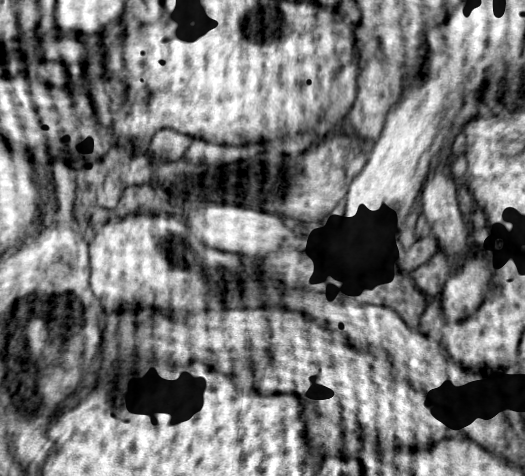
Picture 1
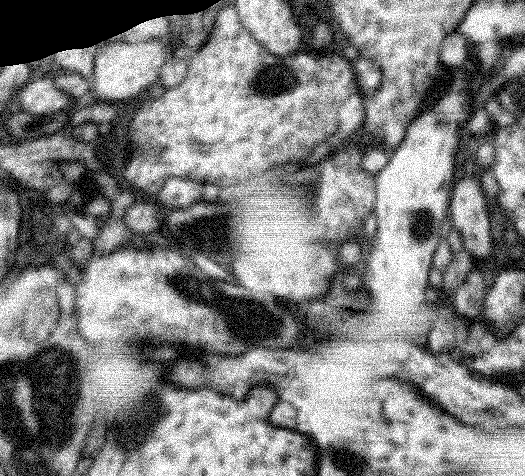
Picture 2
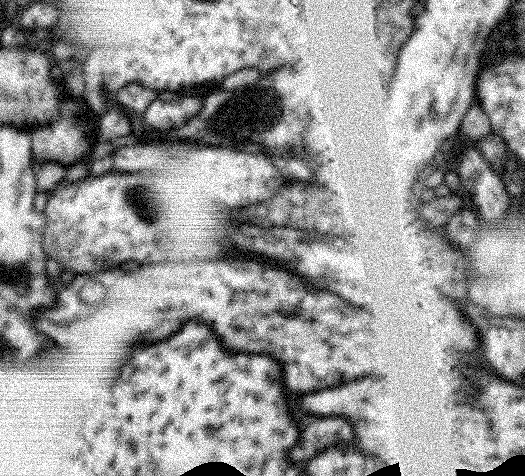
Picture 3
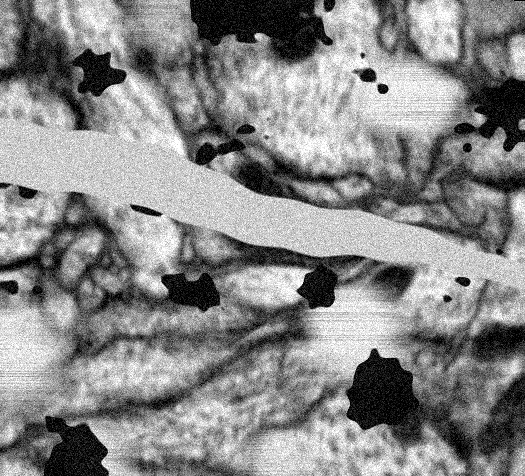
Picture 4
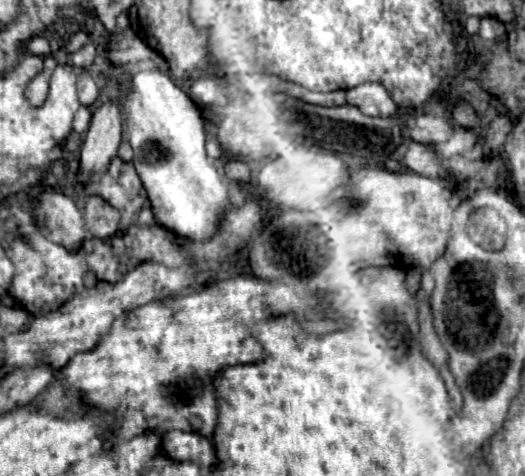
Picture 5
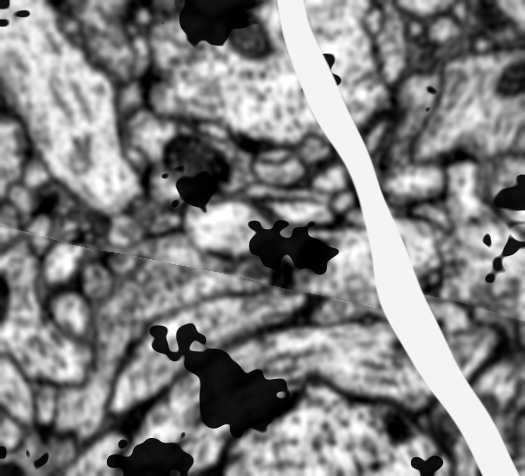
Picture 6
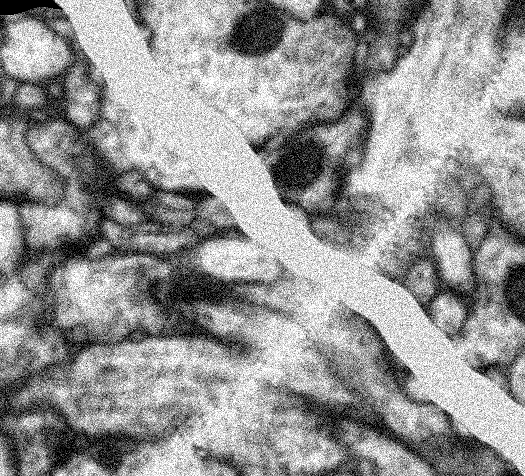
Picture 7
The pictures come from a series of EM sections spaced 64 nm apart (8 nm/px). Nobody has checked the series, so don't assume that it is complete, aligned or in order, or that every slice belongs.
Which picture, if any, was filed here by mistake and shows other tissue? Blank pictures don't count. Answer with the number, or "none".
none

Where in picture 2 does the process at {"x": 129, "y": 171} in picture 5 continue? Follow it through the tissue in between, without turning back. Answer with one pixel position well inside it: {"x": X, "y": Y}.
{"x": 441, "y": 258}

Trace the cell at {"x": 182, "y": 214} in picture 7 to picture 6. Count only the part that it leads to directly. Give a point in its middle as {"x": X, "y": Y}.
{"x": 287, "y": 175}

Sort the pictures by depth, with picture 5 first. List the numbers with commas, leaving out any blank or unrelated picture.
5, 2, 1, 4, 3, 6, 7

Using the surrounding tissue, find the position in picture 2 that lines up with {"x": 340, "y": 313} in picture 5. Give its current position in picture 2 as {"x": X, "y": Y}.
{"x": 208, "y": 372}

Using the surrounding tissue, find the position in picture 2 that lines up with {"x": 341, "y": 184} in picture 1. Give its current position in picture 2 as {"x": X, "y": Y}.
{"x": 366, "y": 185}

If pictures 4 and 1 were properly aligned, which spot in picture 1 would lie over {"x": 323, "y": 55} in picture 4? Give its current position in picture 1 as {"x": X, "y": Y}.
{"x": 227, "y": 38}

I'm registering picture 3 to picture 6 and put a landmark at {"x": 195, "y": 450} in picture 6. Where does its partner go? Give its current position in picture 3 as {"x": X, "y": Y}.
{"x": 309, "y": 361}

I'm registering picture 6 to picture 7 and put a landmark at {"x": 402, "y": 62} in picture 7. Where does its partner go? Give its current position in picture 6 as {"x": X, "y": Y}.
{"x": 79, "y": 51}

